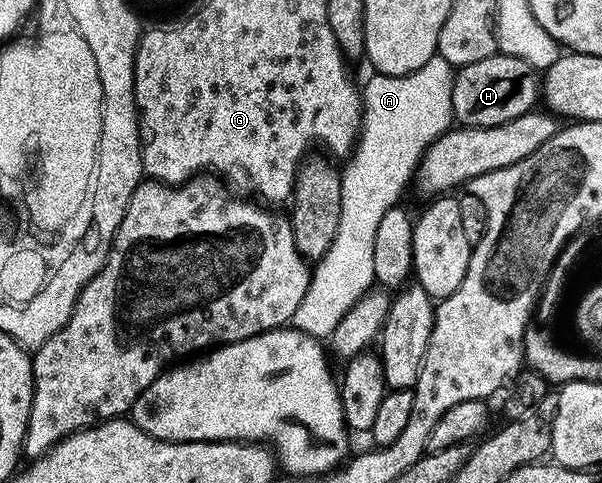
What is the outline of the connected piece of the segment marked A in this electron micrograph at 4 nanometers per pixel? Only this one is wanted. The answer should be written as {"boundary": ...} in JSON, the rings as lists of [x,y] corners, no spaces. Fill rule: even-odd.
{"boundary":[[[436,55],[431,57],[420,69],[416,69],[412,73],[403,74],[400,77],[392,77],[389,74],[382,74],[379,72],[373,73],[372,78],[367,82],[366,88],[362,90],[362,121],[361,132],[357,139],[357,144],[353,149],[353,152],[348,161],[349,164],[345,168],[341,169],[342,184],[342,209],[341,215],[338,220],[337,235],[334,236],[334,241],[330,248],[326,252],[326,256],[320,258],[313,267],[312,278],[310,284],[307,286],[306,294],[302,298],[302,303],[298,306],[298,310],[293,318],[293,323],[301,330],[306,331],[312,337],[319,338],[321,340],[330,338],[335,332],[335,328],[338,326],[340,320],[348,313],[351,307],[356,301],[361,299],[363,295],[371,291],[373,284],[375,283],[374,274],[374,241],[375,241],[375,229],[378,228],[379,221],[382,220],[384,214],[392,207],[395,207],[401,200],[399,200],[406,184],[415,177],[417,173],[419,163],[425,151],[431,146],[435,139],[438,139],[447,131],[453,127],[455,121],[455,114],[453,112],[453,86],[456,83],[455,79],[456,68],[446,60],[445,57]]]}

